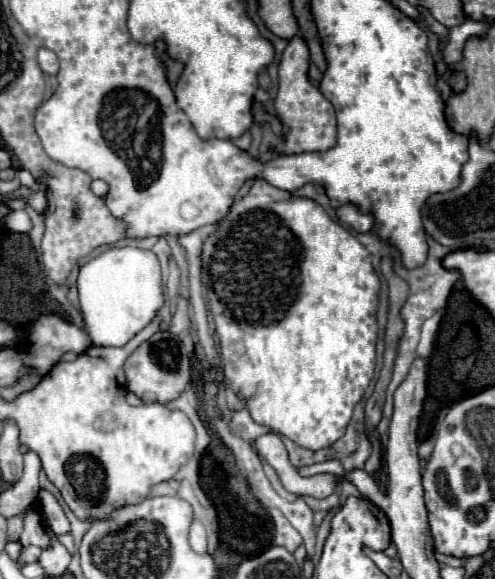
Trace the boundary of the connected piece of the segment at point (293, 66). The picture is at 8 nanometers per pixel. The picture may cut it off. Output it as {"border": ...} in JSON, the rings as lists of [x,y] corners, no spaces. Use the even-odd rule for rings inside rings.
{"border":[[[293,37],[283,51],[279,63],[279,91],[275,97],[275,115],[289,127],[287,135],[279,145],[273,147],[277,155],[295,155],[305,151],[327,151],[335,145],[337,125],[335,125],[335,109],[331,103],[319,93],[319,89],[309,83],[309,49],[301,37]],[[327,113],[327,117],[325,117]]]}

